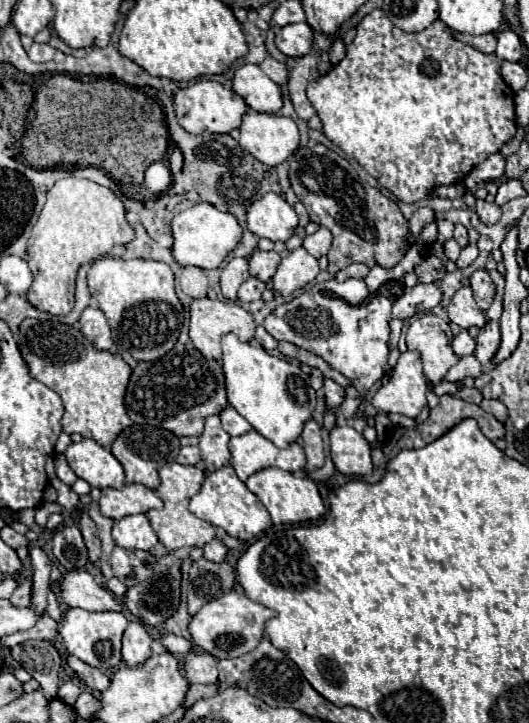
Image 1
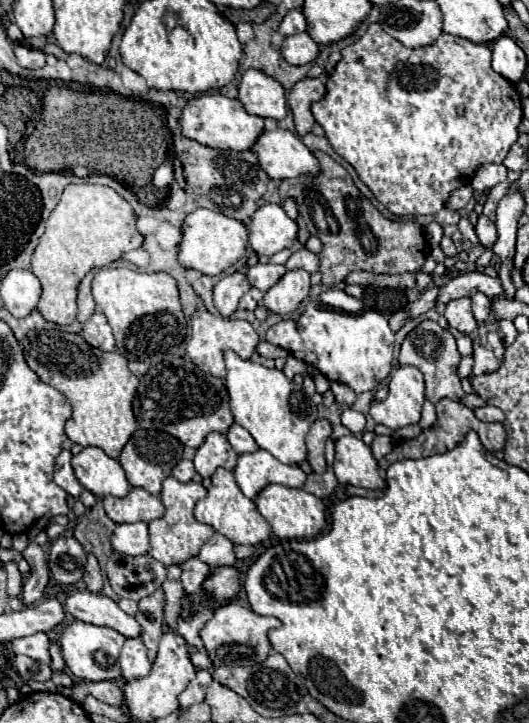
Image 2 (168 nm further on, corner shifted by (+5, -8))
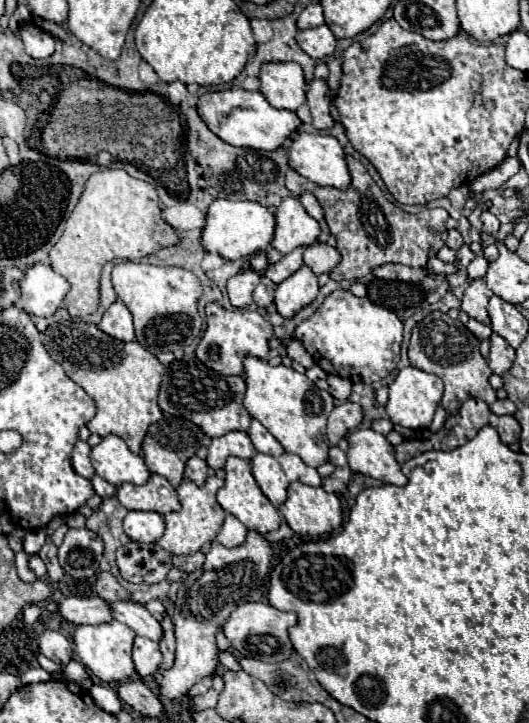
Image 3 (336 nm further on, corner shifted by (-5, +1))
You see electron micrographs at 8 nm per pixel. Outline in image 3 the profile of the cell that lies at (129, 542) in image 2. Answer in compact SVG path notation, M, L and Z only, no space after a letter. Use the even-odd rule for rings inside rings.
M130 510L124 518L124 532L136 542L156 542L164 534L164 518L158 512Z

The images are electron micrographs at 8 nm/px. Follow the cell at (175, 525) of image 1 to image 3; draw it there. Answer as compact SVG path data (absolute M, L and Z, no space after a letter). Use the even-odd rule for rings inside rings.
M212 476L206 480L206 484L202 488L198 488L194 482L190 480L184 480L180 486L178 486L178 498L180 498L180 504L182 504L182 510L180 512L170 512L164 516L166 520L166 532L164 536L158 540L158 544L170 552L170 554L194 554L198 550L202 550L204 544L212 542L220 528L222 528L222 522L224 522L224 510L222 506L216 502L216 492L224 486L224 480Z

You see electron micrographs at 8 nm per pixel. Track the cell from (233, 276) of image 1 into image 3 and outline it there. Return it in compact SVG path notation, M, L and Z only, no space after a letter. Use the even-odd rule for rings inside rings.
M252 268L238 272L228 280L228 296L232 306L236 308L246 308L252 304L252 292L258 286L260 274L254 272Z

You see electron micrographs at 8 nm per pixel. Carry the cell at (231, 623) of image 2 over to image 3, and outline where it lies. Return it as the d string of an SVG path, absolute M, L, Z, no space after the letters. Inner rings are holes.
M246 602L238 606L230 620L224 624L224 634L232 642L232 648L246 658L256 658L262 662L282 662L294 654L294 646L288 638L288 628L298 622L294 612L280 612L268 602Z

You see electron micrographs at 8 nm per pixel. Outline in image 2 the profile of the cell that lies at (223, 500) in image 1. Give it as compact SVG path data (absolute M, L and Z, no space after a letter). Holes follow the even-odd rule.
M216 469L216 473L212 475L212 485L208 487L208 495L196 503L194 517L196 521L214 527L214 531L228 537L234 545L258 545L270 537L270 525L258 513L254 501L244 497L240 487L236 485L234 473L228 469Z

